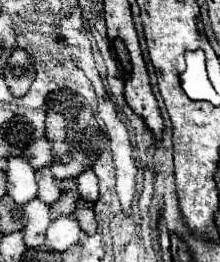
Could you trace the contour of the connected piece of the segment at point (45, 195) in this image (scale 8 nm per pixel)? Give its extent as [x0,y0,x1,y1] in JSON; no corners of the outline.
[36,167,60,205]

